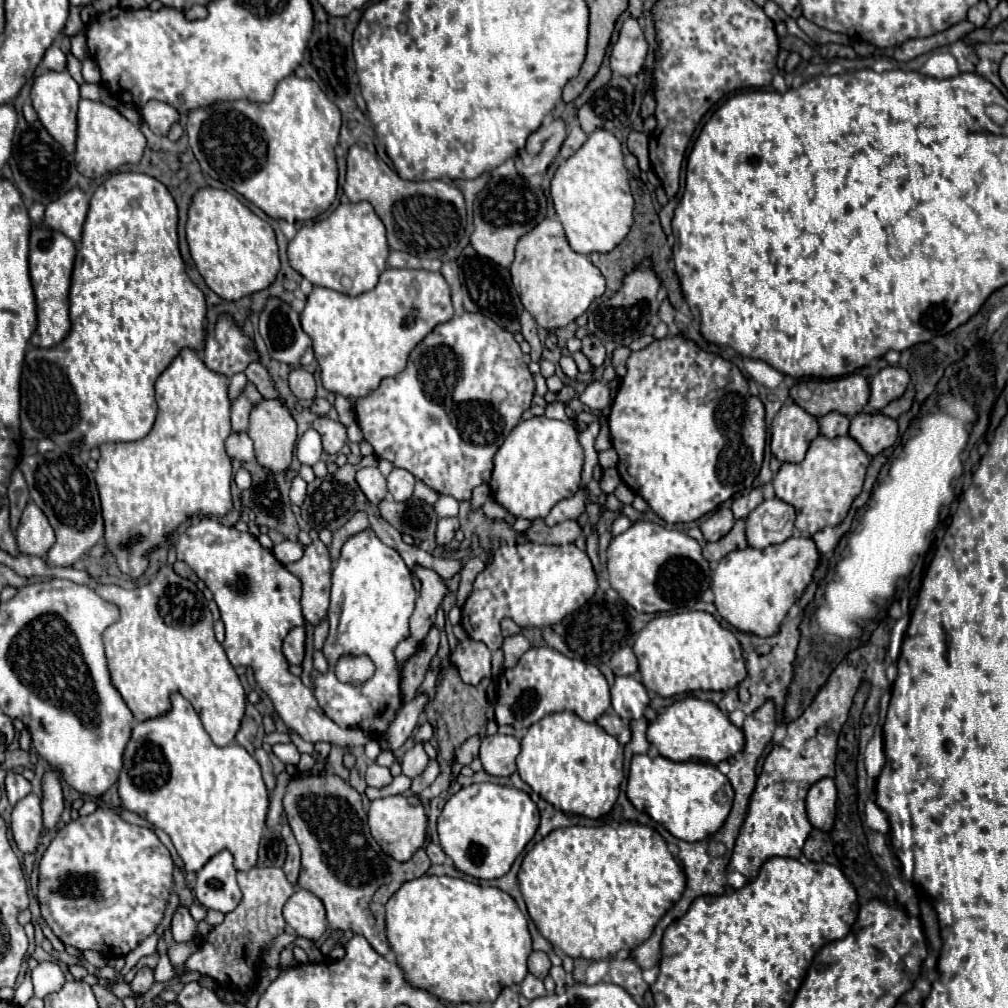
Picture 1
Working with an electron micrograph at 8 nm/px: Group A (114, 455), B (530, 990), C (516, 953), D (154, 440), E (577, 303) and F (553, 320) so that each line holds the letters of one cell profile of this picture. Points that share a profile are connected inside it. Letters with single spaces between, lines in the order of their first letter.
A D
B
C
E F

